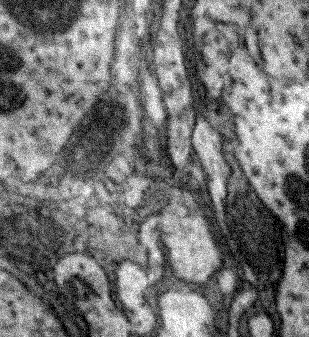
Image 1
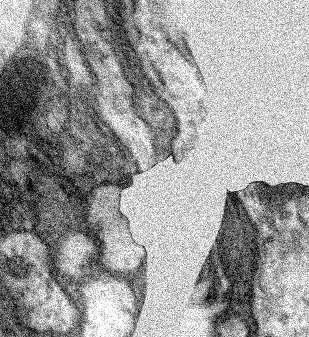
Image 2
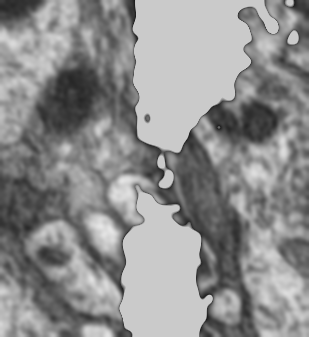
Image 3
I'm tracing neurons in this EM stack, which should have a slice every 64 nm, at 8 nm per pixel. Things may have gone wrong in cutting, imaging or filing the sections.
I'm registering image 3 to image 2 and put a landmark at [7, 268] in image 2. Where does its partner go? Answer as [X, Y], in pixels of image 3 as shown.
[47, 258]

